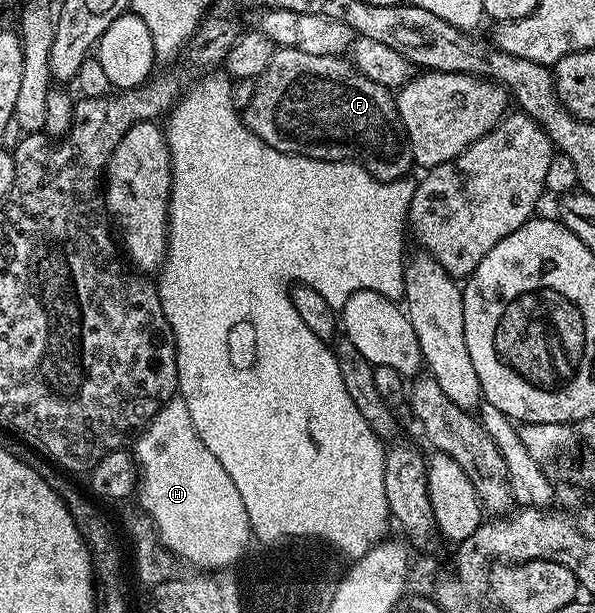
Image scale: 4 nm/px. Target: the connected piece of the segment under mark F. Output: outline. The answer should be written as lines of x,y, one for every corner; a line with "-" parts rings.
277,48
265,71
252,86
253,95
245,110
243,106
243,121
248,130
271,148
328,162
360,162
364,170
381,182
404,178
410,173
409,166
414,165
414,160
405,141
405,130
401,126
394,95
375,84
375,80
354,70
352,61
335,54
311,56
311,52
299,48

